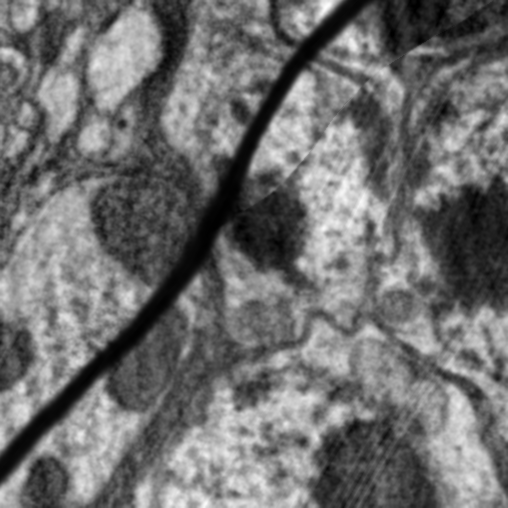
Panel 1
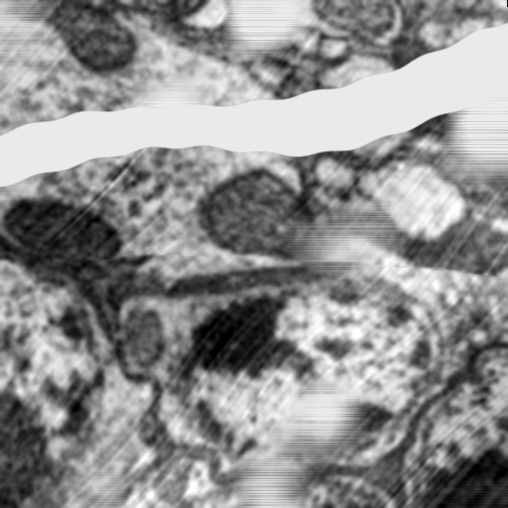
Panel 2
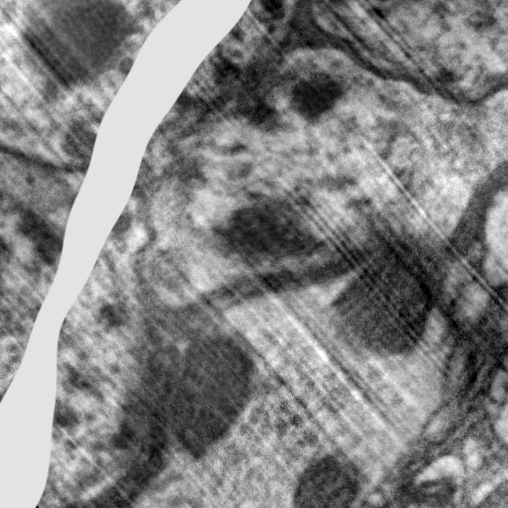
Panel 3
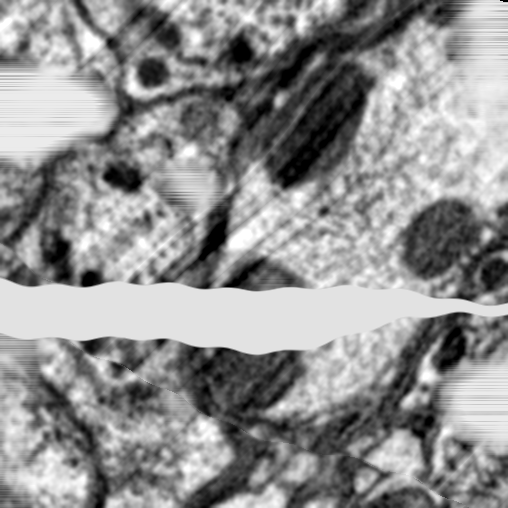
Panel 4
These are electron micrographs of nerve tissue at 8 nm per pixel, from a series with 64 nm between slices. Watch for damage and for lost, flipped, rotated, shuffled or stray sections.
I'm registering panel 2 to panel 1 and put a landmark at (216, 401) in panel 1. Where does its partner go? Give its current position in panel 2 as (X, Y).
(52, 290)

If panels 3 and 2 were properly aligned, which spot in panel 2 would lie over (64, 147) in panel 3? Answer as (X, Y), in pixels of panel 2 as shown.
(156, 486)

